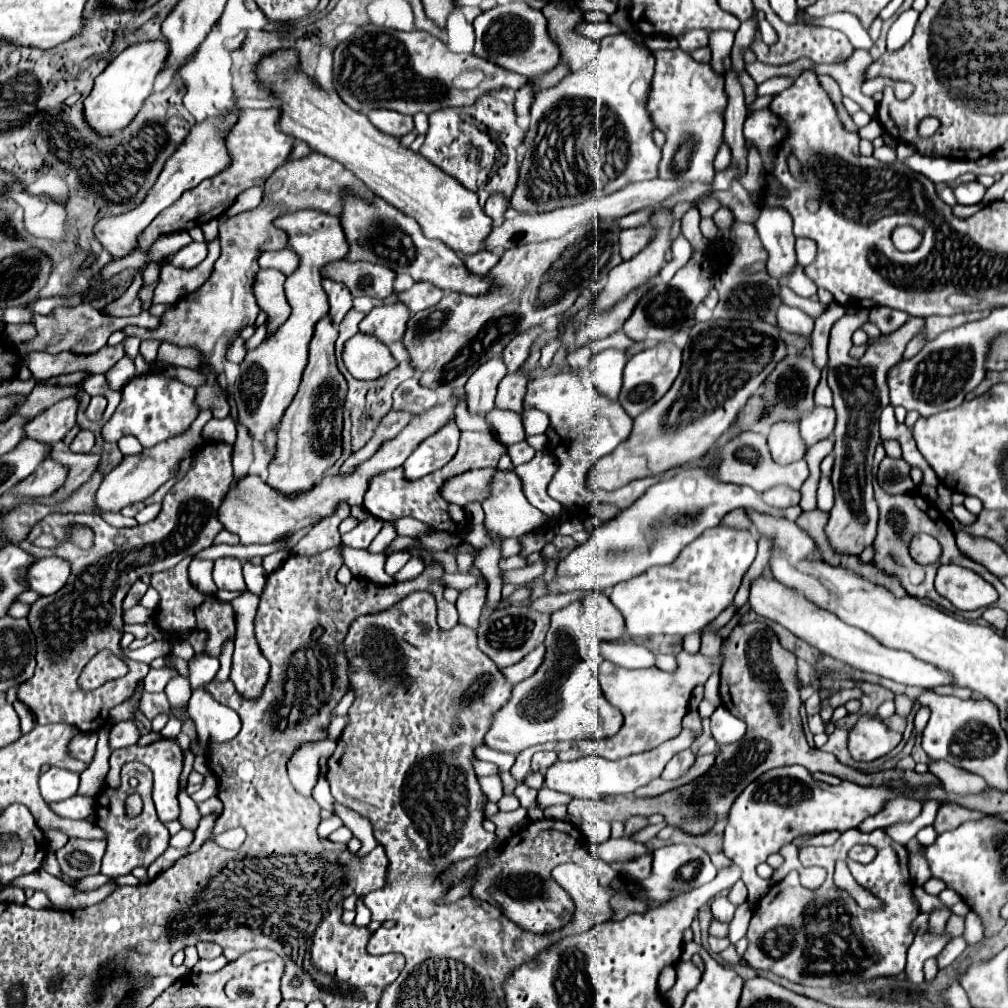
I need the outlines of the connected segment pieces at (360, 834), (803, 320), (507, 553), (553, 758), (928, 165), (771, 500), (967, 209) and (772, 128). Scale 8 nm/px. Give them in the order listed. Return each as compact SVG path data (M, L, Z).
M336 805L336 813L344 821L344 825L352 831L352 835L356 839L360 839L360 843L362 843L360 851L356 853L356 857L362 857L362 855L366 857L370 853L370 849L378 845L376 839L374 839L374 835L372 835L372 827L368 825L368 821L364 821L360 815L352 813L350 809L344 809L342 805Z
M780 305L778 313L776 313L778 325L784 331L792 331L792 333L800 333L800 335L810 335L814 329L814 319L810 315L806 315L802 309L796 307L788 307L788 305Z
M502 539L500 541L500 553L502 557L512 557L520 551L520 545L518 545L518 539Z
M540 751L532 757L532 771L540 771L544 773L550 765L554 765L558 761L558 755L554 751Z
M918 153L906 157L904 165L912 167L914 171L922 171L934 183L952 183L956 177L960 177L966 171L980 173L980 169L976 167L974 161L942 159L942 157L940 159L926 159L926 157L920 157Z
M776 485L776 487L768 489L768 491L764 491L762 499L764 499L764 503L768 503L772 507L784 509L784 507L790 507L790 505L798 505L800 493L786 487L786 485Z
M952 205L952 213L958 219L968 219L972 217L976 211L980 211L982 205Z
M762 109L746 119L744 137L752 139L758 149L772 149L772 145L780 143L780 137L784 137L784 129L780 129L780 121L772 117L770 109Z

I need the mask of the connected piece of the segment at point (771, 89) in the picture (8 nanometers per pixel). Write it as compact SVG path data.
M780 77L768 79L768 81L764 81L762 85L756 87L756 95L758 95L758 97L776 95L776 93L780 93L780 91L782 91L786 85L790 85L790 83L792 83L792 79L780 79Z

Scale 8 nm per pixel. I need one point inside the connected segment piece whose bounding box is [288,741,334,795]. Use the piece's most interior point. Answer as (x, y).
(303, 766)

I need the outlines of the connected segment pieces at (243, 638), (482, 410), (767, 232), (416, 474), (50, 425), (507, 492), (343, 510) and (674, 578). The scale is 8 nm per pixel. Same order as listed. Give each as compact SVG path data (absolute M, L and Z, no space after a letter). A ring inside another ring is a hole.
M250 591L242 593L234 601L230 601L234 609L234 619L236 619L236 635L234 640L234 655L232 655L232 671L230 671L230 681L234 683L236 691L244 699L258 699L264 691L264 685L268 683L268 673L270 673L270 663L262 655L256 637L254 637L254 619L256 619L256 609L258 609L258 597Z
M500 357L486 361L474 371L474 375L466 383L466 403L470 415L486 417L488 411L494 409L496 389L504 377L506 365L500 361Z
M762 209L756 221L756 231L764 249L768 251L767 271L771 277L785 276L796 267L796 251L794 251L794 235L792 235L792 219L784 209Z
M448 421L440 431L436 431L432 437L424 439L412 455L404 461L404 479L406 481L416 481L440 467L444 467L450 457L458 449L458 437L460 429L456 427L456 421Z
M74 397L54 403L44 413L28 421L28 425L24 425L26 439L34 439L44 445L54 445L62 441L62 437L76 423L76 407L78 407L78 401Z
M496 469L496 473L490 481L490 495L482 501L482 509L486 513L486 519L484 519L486 529L494 535L500 535L500 537L520 537L524 533L548 529L554 525L542 511L538 511L536 507L530 505L530 501L526 499L526 495L522 491L520 477L514 471Z
M338 505L336 513L332 517L326 517L322 523L314 525L292 549L294 555L316 555L322 553L326 549L338 547L340 545L340 533L338 533L338 525L342 519L346 519L350 515L350 507L348 505Z
M714 527L702 533L680 557L666 567L648 569L632 581L622 581L610 593L614 607L626 621L626 633L634 639L646 639L652 635L678 635L704 629L724 611L742 583L744 573L756 557L758 535L750 529L738 527Z

